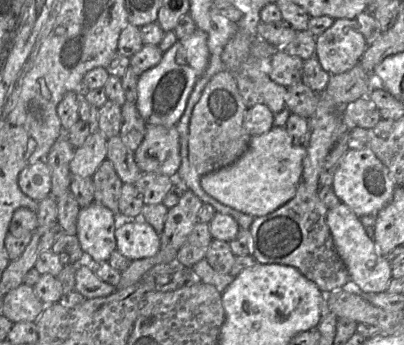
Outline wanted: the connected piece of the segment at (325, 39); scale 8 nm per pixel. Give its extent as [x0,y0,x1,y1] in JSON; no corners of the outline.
[315,19,368,75]

